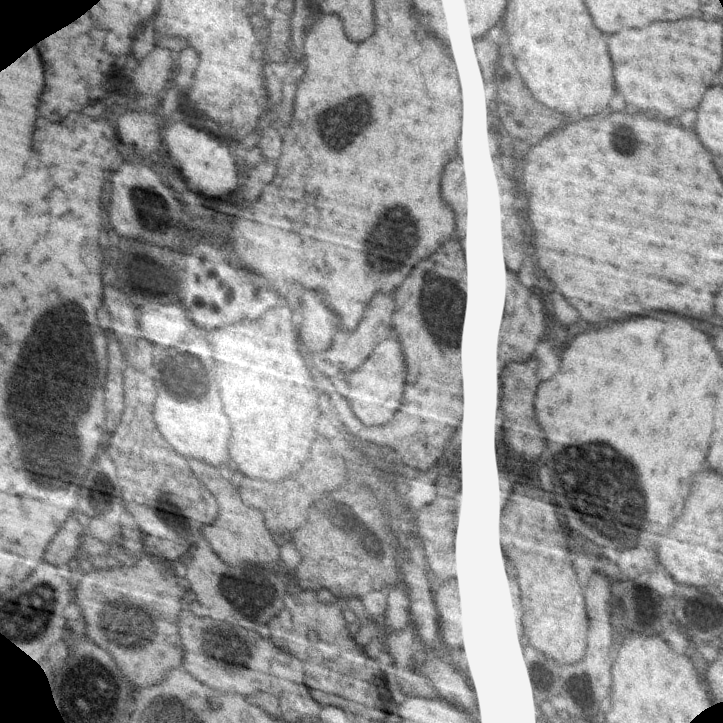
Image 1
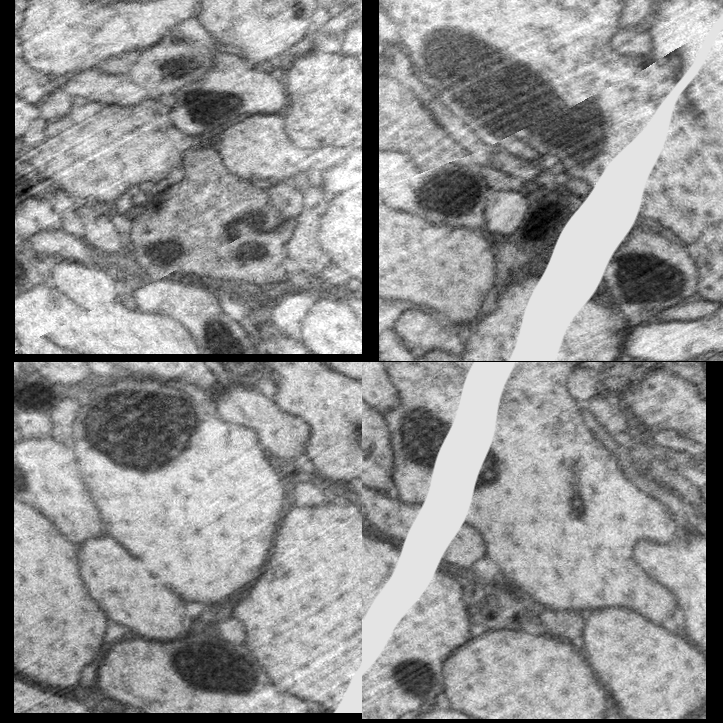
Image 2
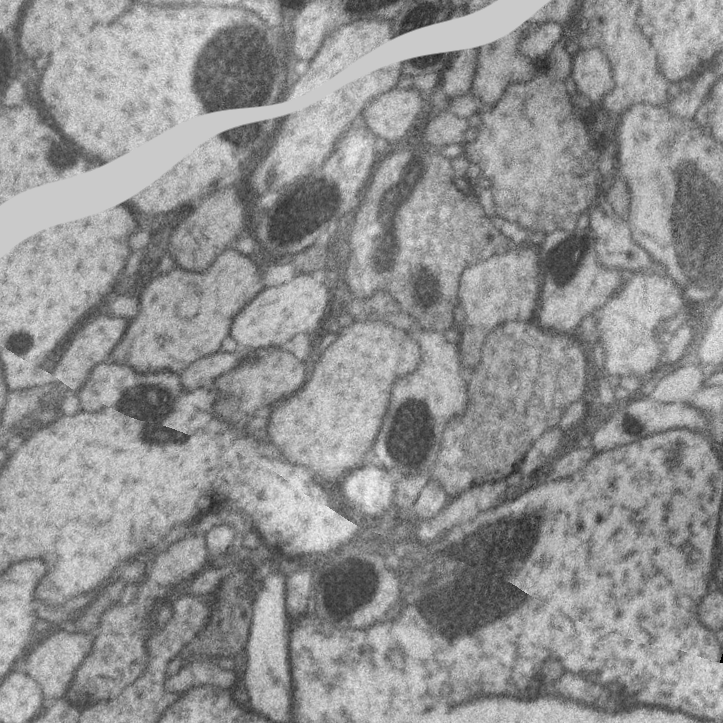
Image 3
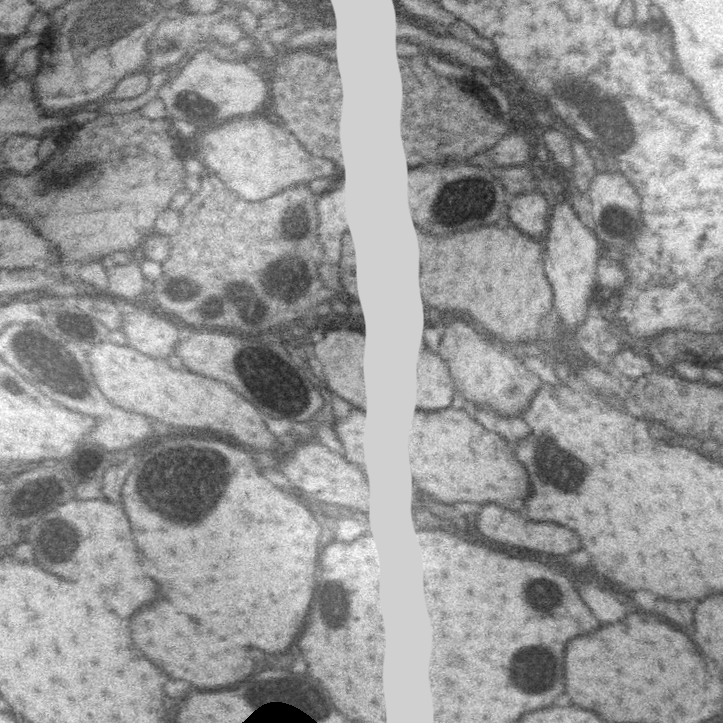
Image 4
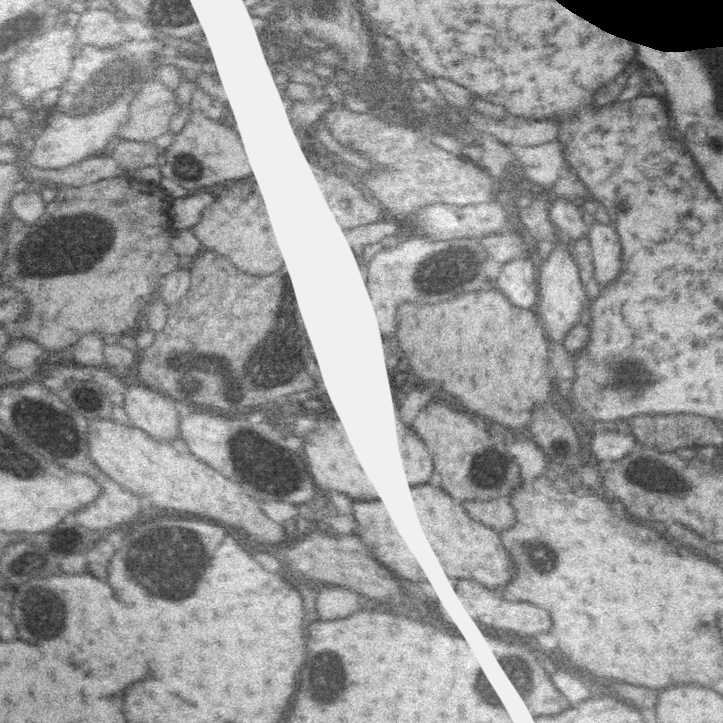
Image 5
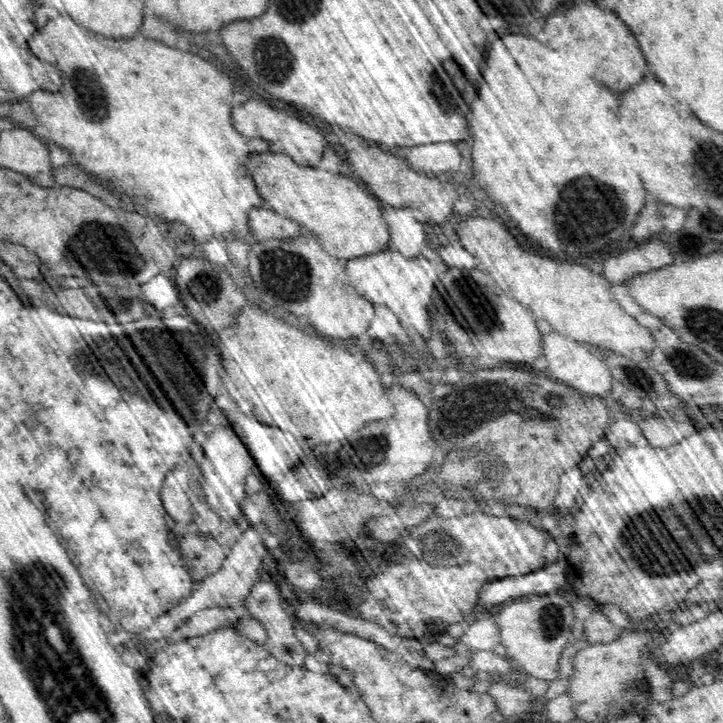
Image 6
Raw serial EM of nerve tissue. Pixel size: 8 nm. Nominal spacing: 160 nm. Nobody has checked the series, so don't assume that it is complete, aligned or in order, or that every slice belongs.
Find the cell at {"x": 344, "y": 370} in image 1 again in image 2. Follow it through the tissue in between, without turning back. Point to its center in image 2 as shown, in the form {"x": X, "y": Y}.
{"x": 366, "y": 367}

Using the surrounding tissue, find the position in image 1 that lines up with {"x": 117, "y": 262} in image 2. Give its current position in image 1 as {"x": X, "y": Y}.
{"x": 421, "y": 585}

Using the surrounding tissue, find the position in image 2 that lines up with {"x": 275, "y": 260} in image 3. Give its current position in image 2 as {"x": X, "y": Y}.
{"x": 288, "y": 366}

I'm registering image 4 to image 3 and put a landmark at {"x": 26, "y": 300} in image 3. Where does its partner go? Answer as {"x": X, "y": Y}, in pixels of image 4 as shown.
{"x": 491, "y": 600}

